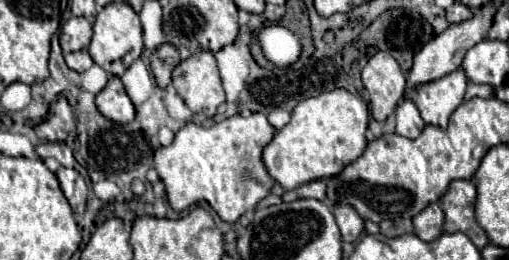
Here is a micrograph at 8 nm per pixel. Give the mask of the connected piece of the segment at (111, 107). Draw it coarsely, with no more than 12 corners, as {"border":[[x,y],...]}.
{"border":[[117,76],[97,94],[103,116],[117,124],[135,120],[135,106]]}

